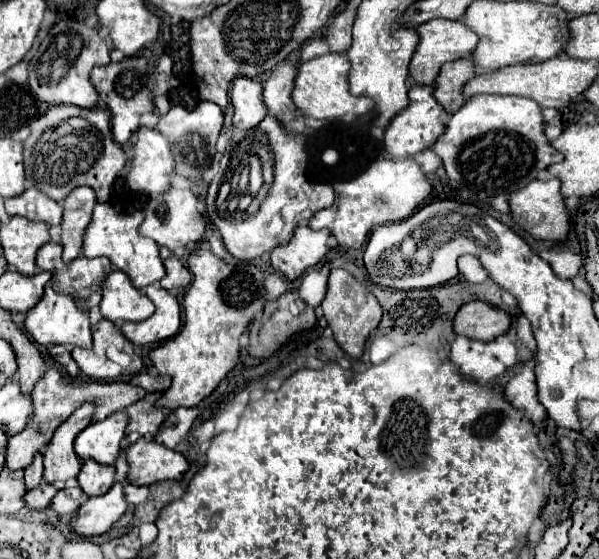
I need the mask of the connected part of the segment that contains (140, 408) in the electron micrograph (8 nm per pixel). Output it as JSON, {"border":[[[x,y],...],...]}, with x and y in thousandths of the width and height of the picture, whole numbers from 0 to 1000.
{"border":[[[249,703],[229,721],[215,725],[212,742],[215,742],[215,764],[212,775],[229,771],[235,782],[255,782],[265,764],[272,760],[275,746],[285,739],[282,732],[262,732],[259,717],[269,710],[269,703]]]}

